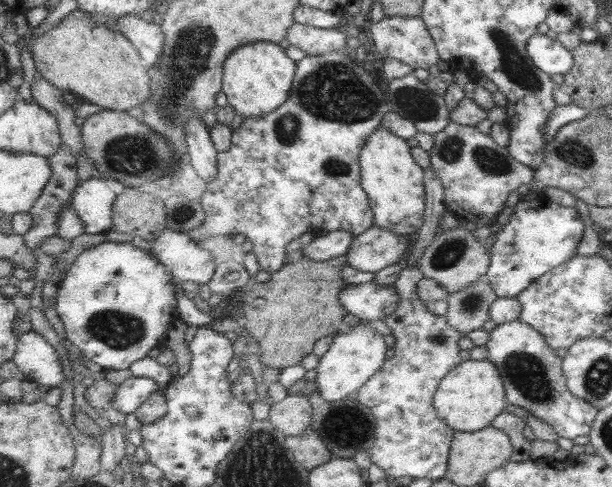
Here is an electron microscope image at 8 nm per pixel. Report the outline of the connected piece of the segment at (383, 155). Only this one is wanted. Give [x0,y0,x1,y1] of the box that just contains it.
[360,127,426,236]

